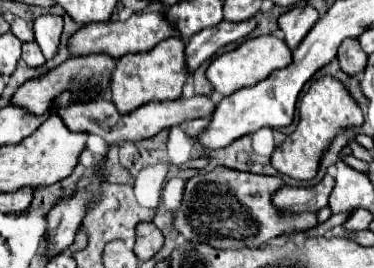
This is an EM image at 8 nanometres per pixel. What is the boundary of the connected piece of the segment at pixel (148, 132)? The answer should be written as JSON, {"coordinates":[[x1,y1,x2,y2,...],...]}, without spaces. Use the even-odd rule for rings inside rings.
{"coordinates":[[193,95,193,97,179,97,175,101,159,101,159,103,145,103,143,107,137,107,135,111,121,115,115,105,111,101,105,101,101,97,97,97,95,101,87,101,87,103,73,103,67,109,61,109,59,115,63,117,65,125,71,131,87,131,87,133,95,133,99,137,103,137,109,145,113,143,125,143,125,141,141,141,147,139,155,133,159,133,165,127,173,127,173,125,181,125,183,121,189,119,199,119,199,117,211,117,215,111,215,103,207,97,207,95]]}

